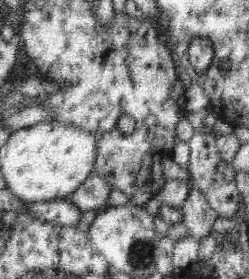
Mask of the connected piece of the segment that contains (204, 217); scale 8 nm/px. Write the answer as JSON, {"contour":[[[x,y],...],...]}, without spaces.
{"contour":[[[191,187],[186,200],[179,210],[184,219],[184,226],[188,228],[190,236],[200,240],[211,232],[214,222],[219,215],[210,207],[206,201],[204,193],[196,188]]]}

